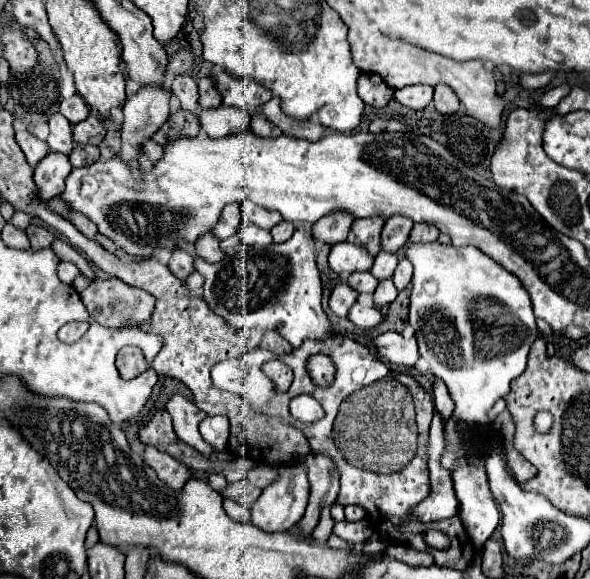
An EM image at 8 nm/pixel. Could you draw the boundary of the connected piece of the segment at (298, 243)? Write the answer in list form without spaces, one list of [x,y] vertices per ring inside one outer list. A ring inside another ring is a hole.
[[[298,228],[284,244],[270,244],[248,258],[226,258],[222,262],[204,262],[194,258],[194,268],[204,276],[204,300],[232,328],[276,330],[292,346],[300,346],[304,338],[322,340],[330,330],[330,322],[320,306],[322,282],[316,268],[316,240],[312,230]]]

